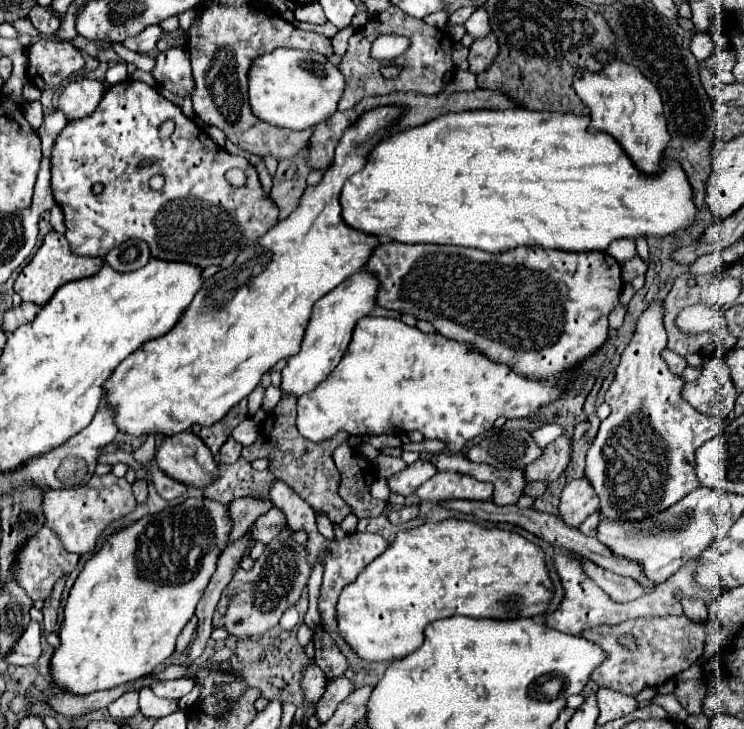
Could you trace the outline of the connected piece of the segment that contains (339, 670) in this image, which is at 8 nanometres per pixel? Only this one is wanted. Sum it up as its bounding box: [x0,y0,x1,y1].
[314,630,348,676]

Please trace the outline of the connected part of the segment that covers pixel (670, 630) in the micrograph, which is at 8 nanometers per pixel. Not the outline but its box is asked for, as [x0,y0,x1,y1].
[582,616,706,696]

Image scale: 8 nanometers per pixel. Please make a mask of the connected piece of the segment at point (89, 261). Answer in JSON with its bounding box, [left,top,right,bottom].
[14,230,104,306]

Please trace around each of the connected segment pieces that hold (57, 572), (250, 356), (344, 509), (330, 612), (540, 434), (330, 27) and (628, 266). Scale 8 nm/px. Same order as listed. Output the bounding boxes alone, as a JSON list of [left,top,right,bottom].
[[12,528,78,600],[104,104,402,438],[242,396,352,522],[306,530,388,636],[532,424,564,448],[294,20,338,38],[622,256,646,282]]

